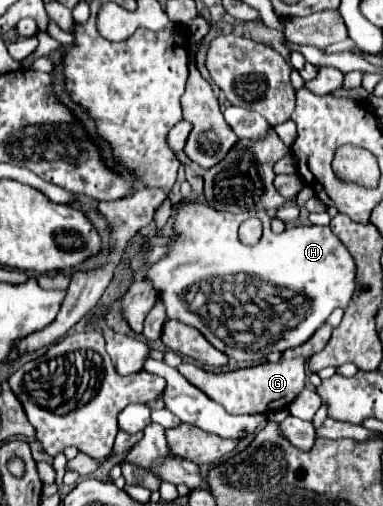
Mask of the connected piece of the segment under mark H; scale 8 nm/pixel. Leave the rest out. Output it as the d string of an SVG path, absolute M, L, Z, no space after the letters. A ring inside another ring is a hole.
M192 201L182 203L174 215L174 235L176 237L170 243L168 253L146 269L144 279L150 281L152 287L160 293L160 301L166 307L168 319L178 319L190 327L198 327L198 331L202 331L202 335L206 335L206 339L210 339L210 343L214 343L214 347L218 347L218 351L226 353L230 359L258 363L258 361L264 361L264 355L268 355L270 351L282 353L290 347L302 345L328 319L328 315L336 307L346 309L346 305L350 303L352 293L354 293L356 267L354 267L354 259L350 257L346 247L340 243L340 239L330 231L330 227L296 225L296 227L290 227L284 233L276 235L270 229L270 217L266 211L252 211L252 217L260 217L264 223L266 243L258 243L254 247L242 245L238 241L238 225L248 217L250 217L248 211L234 215L234 213L214 211L214 207L208 207L204 203L192 203ZM248 279L258 279L258 283L268 289L262 295L282 295L282 327L280 325L276 327L276 323L280 323L280 321L276 321L272 317L268 319L268 315L264 317L260 307L256 307L254 301L262 301L258 297L260 291L254 293ZM282 287L290 289L292 293L298 291L298 295L296 293L292 295L292 303L294 303L292 307L288 301L284 301L286 289L282 289Z

